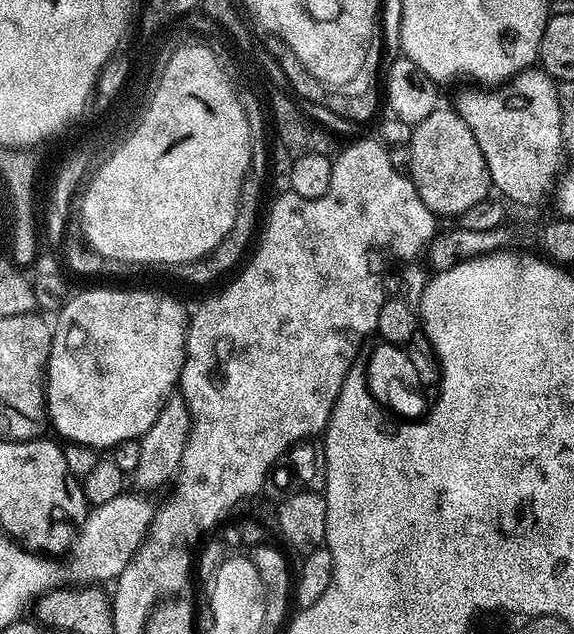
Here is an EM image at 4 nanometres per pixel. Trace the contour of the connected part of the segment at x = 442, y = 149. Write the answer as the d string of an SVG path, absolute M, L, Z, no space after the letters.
M444 110L430 113L426 121L413 126L412 139L406 144L410 149L407 174L433 215L459 217L472 205L478 205L478 201L489 198L492 178L486 169L486 157L482 157L482 149L478 149L478 141L470 133L470 125L466 125L459 110Z

